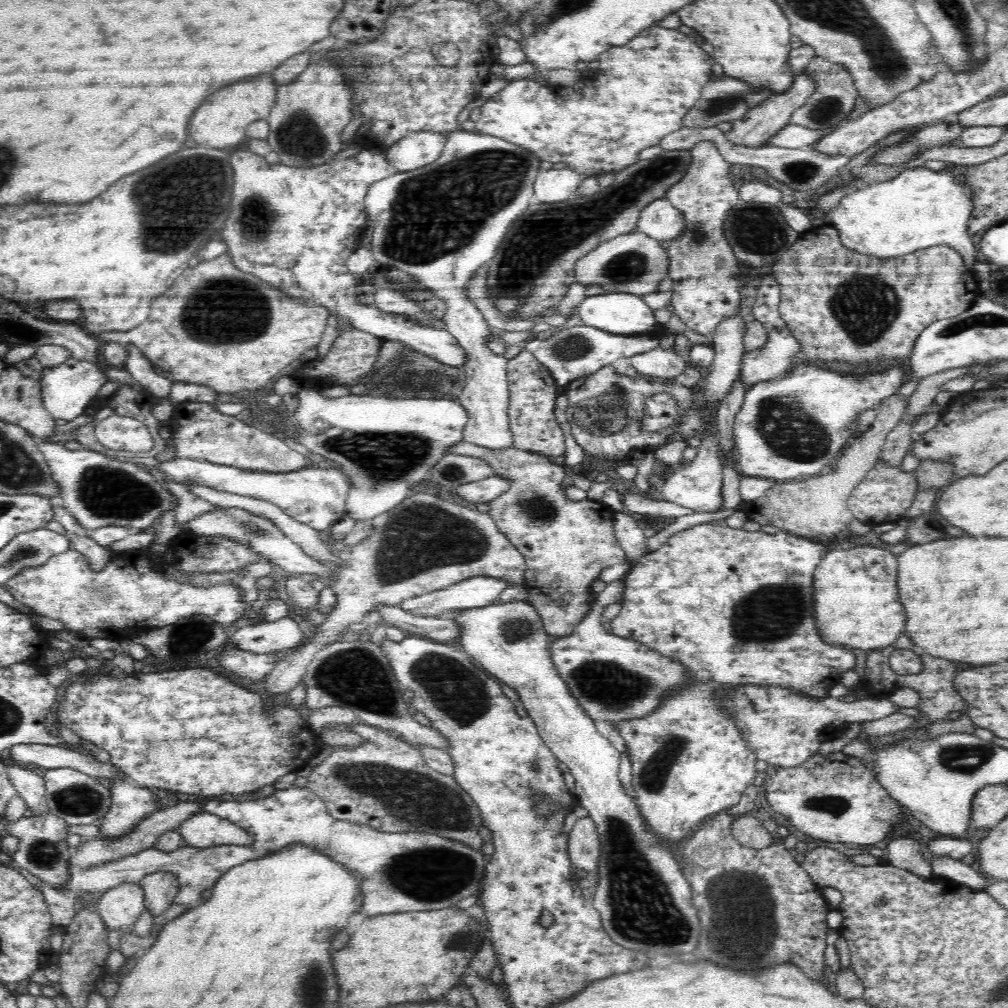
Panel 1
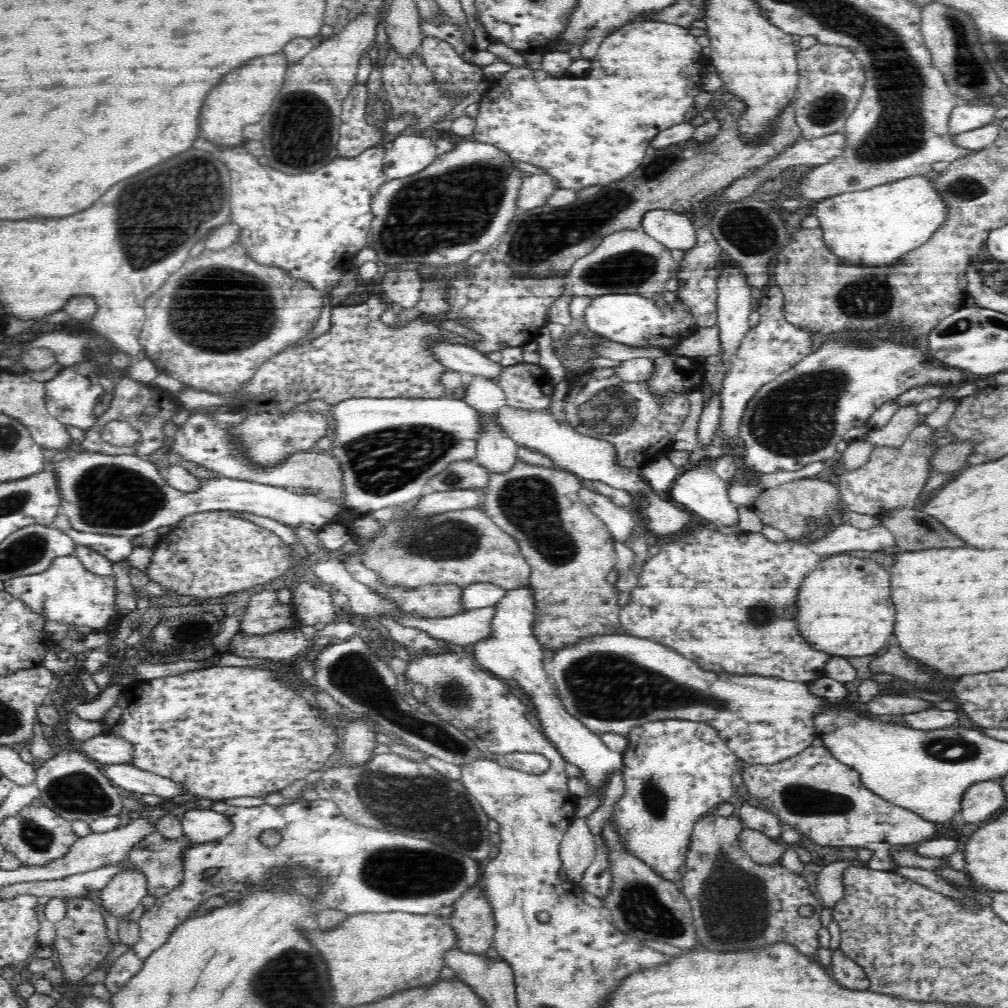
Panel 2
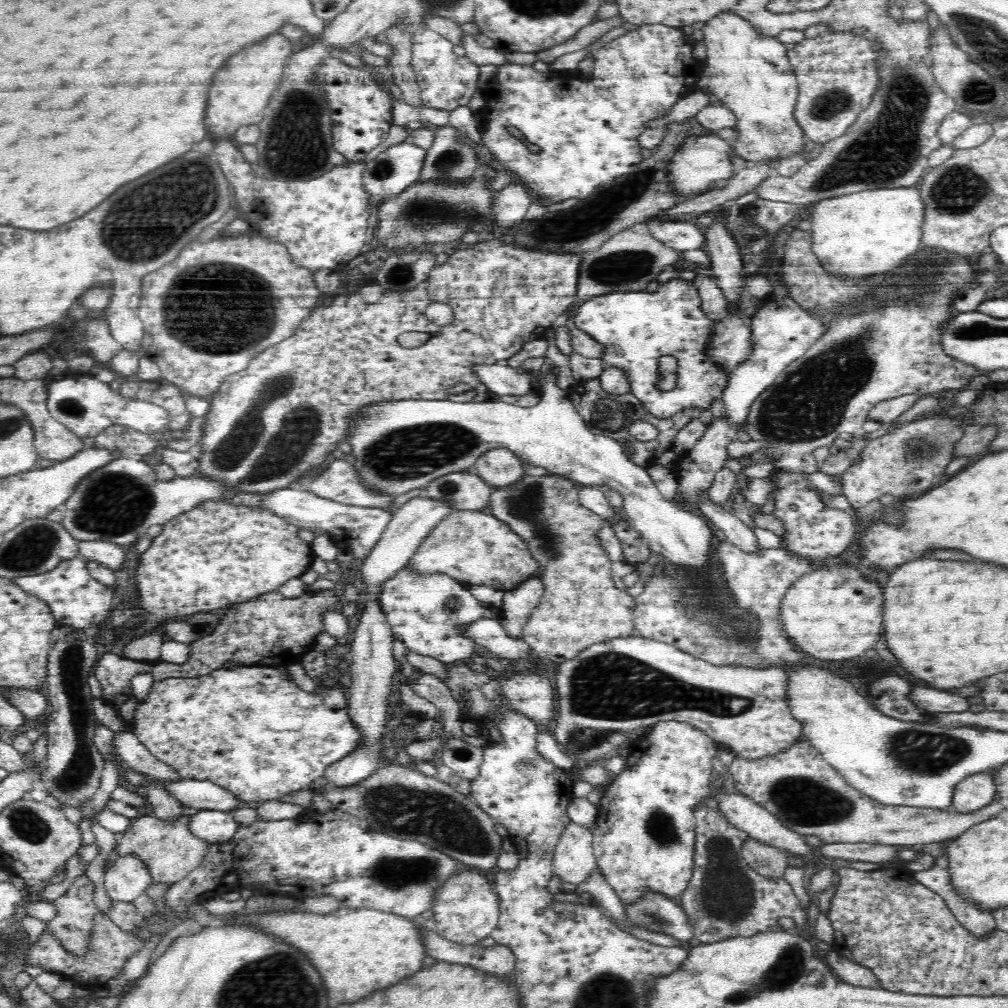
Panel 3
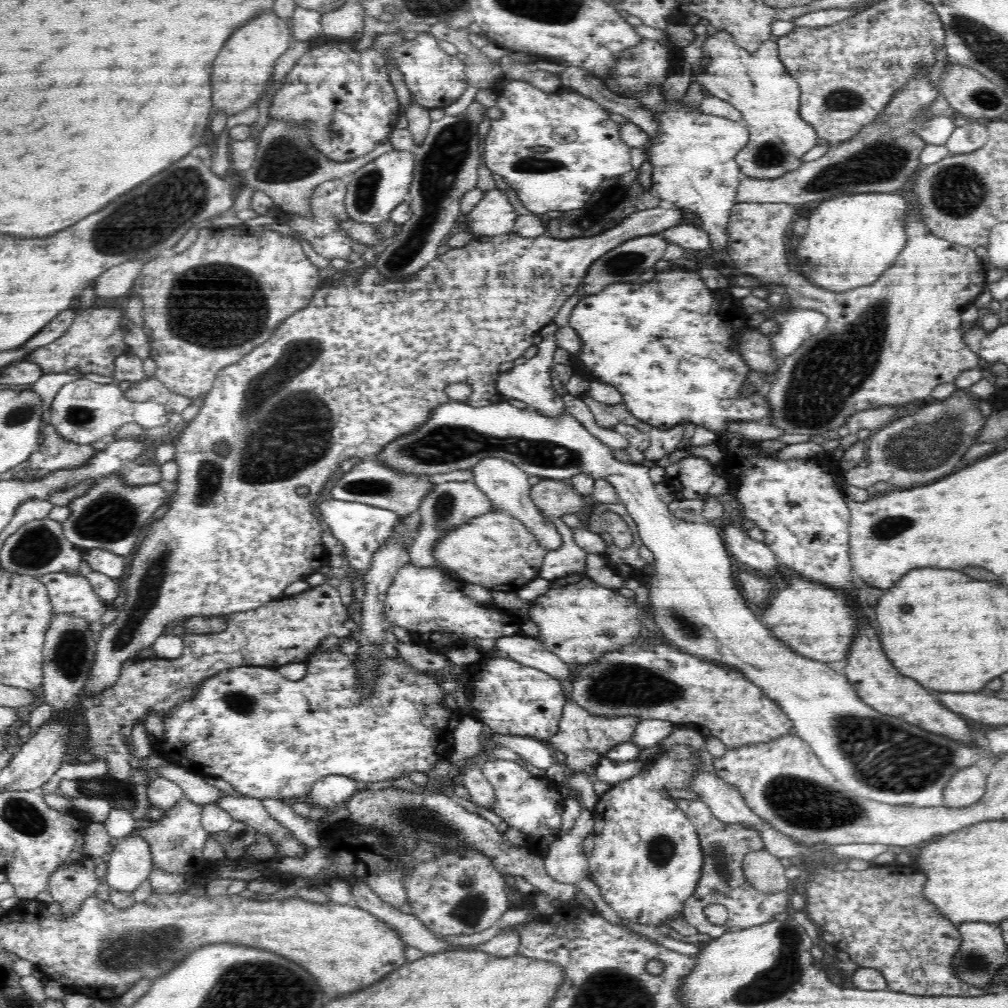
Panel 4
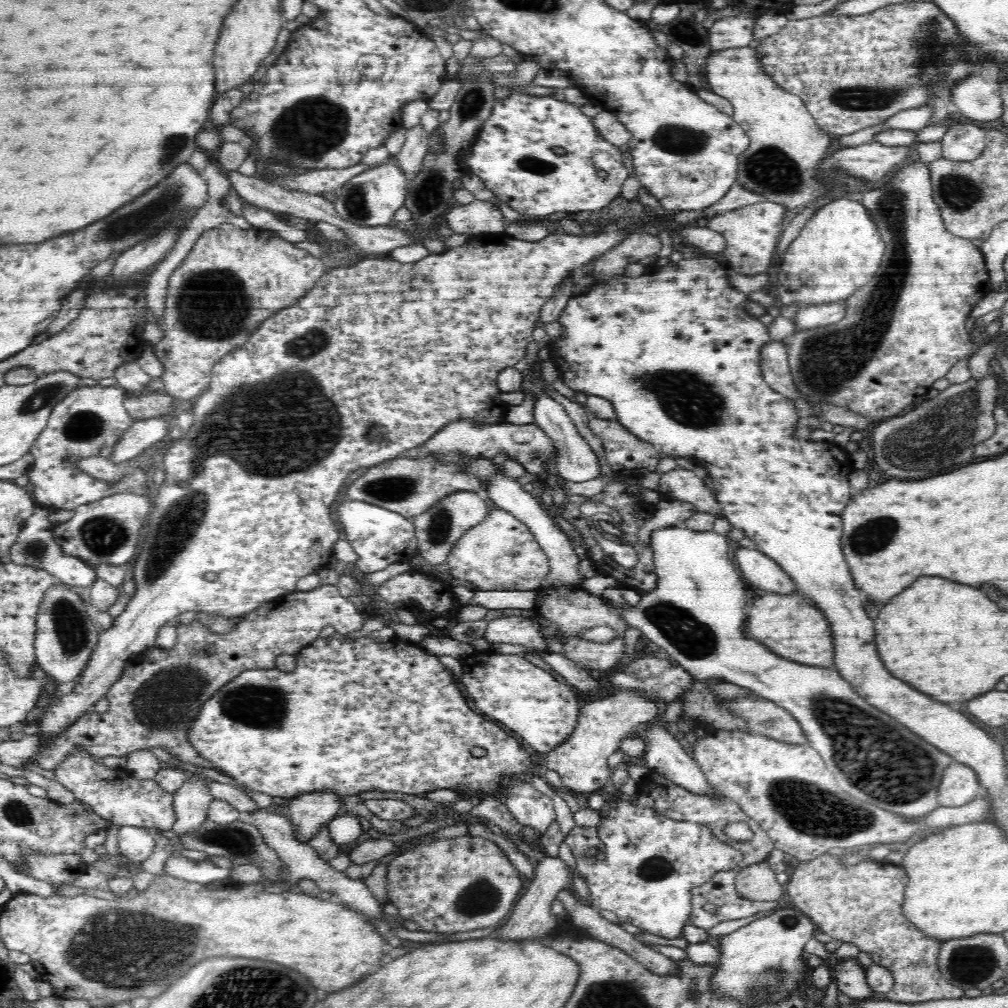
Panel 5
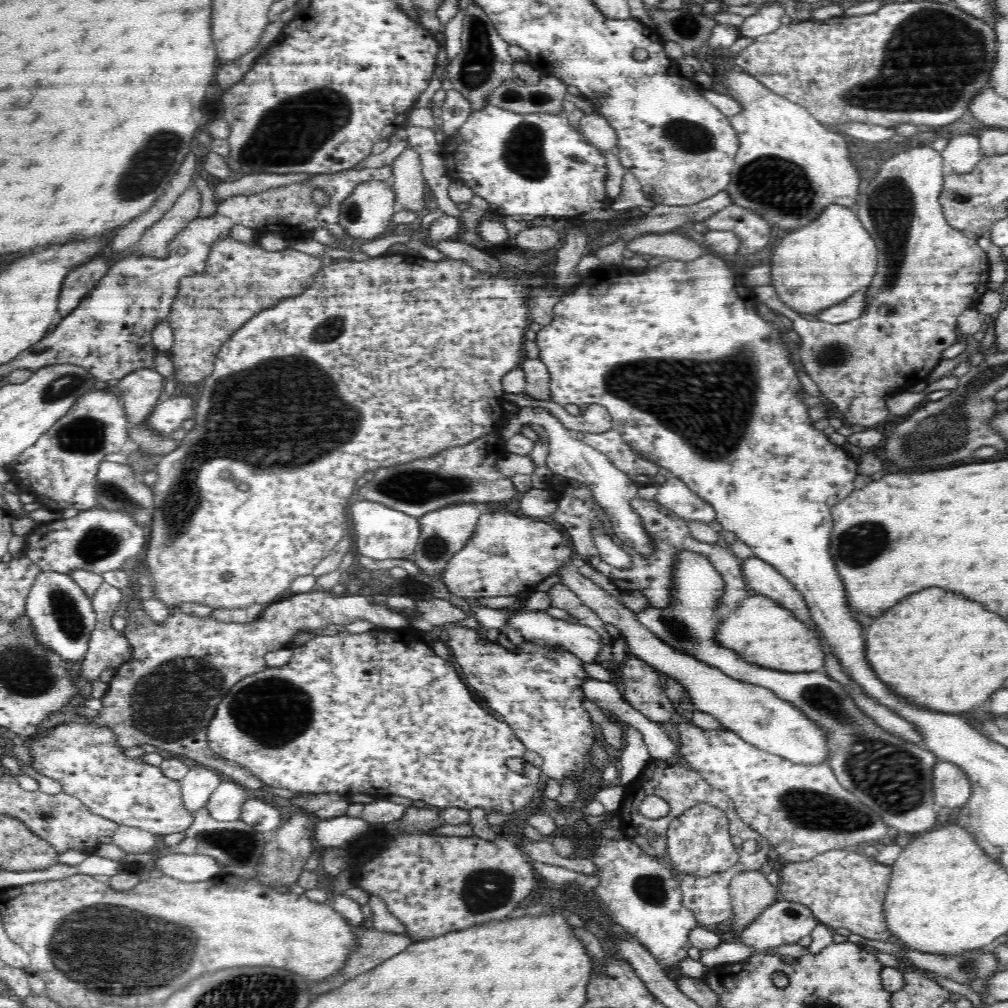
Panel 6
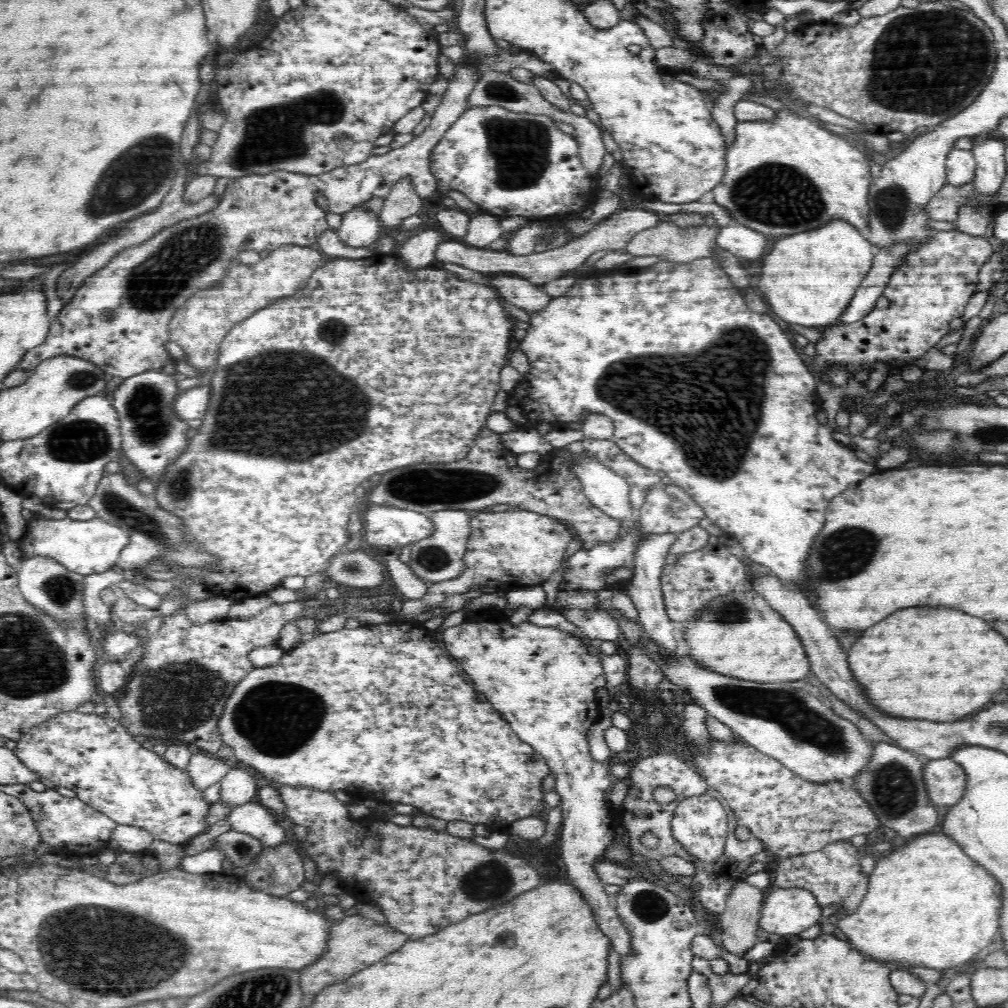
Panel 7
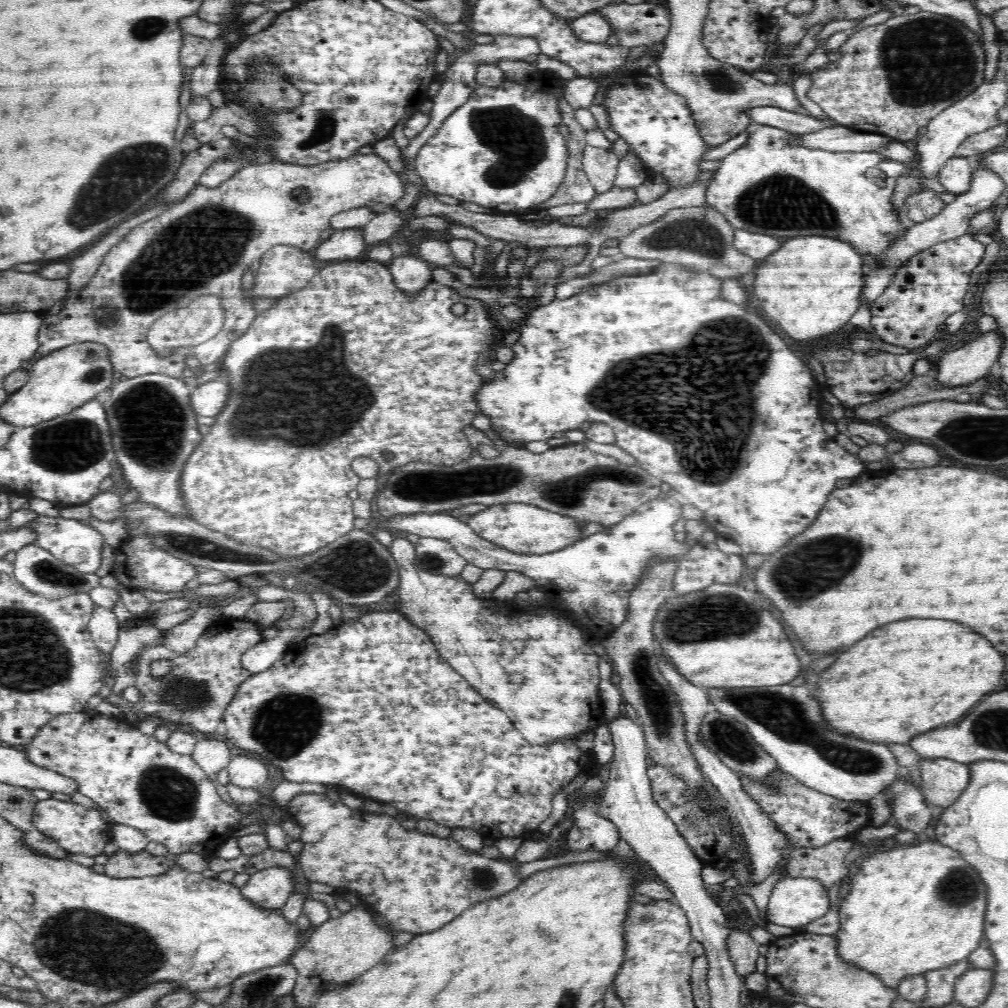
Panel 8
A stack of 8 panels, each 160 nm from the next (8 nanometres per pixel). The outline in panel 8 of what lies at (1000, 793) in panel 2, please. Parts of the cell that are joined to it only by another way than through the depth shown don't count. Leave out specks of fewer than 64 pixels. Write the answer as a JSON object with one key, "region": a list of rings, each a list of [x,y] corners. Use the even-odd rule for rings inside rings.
{"region":[[[923,759],[919,768],[925,802],[944,809],[956,802],[970,782],[969,765],[952,759]]]}

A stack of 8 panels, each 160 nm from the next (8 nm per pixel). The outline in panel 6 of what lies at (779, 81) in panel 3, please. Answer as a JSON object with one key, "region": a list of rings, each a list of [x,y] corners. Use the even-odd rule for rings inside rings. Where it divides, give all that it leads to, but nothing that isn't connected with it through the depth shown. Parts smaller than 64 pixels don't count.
{"region":[[[736,64],[726,67],[720,76],[727,95],[741,106],[738,114],[729,117],[730,123],[738,133],[740,143],[730,184],[726,188],[726,193],[732,197],[732,203],[762,215],[771,226],[777,225],[781,229],[790,228],[784,232],[802,228],[804,224],[816,220],[822,214],[822,210],[831,204],[850,208],[855,206],[860,196],[858,194],[860,174],[849,158],[845,134],[822,124],[806,108],[778,96]]]}

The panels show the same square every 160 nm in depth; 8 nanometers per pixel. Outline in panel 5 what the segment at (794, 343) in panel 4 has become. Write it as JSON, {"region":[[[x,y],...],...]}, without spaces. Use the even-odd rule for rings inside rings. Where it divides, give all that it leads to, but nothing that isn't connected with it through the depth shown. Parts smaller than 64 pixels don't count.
{"region":[[[845,301],[801,306],[795,316],[795,328],[802,331],[810,330],[810,328],[826,327],[838,322],[844,316],[844,313]]]}

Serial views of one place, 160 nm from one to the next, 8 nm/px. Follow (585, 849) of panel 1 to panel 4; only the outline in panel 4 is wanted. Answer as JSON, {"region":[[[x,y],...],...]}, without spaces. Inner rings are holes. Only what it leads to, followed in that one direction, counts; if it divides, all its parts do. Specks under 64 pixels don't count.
{"region":[[[583,809],[575,825],[567,832],[560,833],[555,837],[554,843],[549,847],[549,851],[547,852],[548,855],[544,858],[545,870],[552,879],[560,883],[576,885],[577,882],[589,877],[589,859],[586,858],[586,854],[584,854],[582,843],[585,838],[588,838],[588,836],[592,834],[594,825],[595,822],[592,811]]]}

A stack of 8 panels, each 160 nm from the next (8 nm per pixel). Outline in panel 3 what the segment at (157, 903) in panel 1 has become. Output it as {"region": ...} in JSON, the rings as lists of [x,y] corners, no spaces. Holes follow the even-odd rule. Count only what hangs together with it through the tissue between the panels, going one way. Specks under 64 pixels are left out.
{"region":[[[191,812],[170,822],[164,822],[159,818],[150,815],[143,815],[133,819],[133,823],[128,830],[125,830],[117,845],[119,856],[134,855],[144,861],[146,869],[150,871],[153,884],[172,884],[182,880],[194,868],[196,868],[202,858],[208,852],[210,843],[194,836],[188,828]]]}

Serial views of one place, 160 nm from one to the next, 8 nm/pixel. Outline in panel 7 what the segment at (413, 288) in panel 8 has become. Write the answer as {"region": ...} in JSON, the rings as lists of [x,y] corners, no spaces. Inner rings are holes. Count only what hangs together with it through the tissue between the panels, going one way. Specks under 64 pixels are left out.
{"region":[[[427,227],[418,235],[404,242],[397,255],[408,269],[419,269],[432,266],[436,259],[436,248],[442,242],[442,232],[438,228]]]}

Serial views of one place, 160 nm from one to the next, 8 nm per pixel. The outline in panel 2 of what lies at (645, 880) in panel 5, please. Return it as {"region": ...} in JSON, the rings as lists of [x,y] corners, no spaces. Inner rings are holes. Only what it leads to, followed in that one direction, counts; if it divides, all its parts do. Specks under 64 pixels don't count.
{"region":[[[682,719],[634,727],[622,753],[626,790],[614,805],[610,821],[627,852],[644,861],[658,876],[680,884],[680,867],[686,864],[694,825],[706,812],[734,796],[732,776],[742,770],[736,767],[740,759],[710,725]]]}

